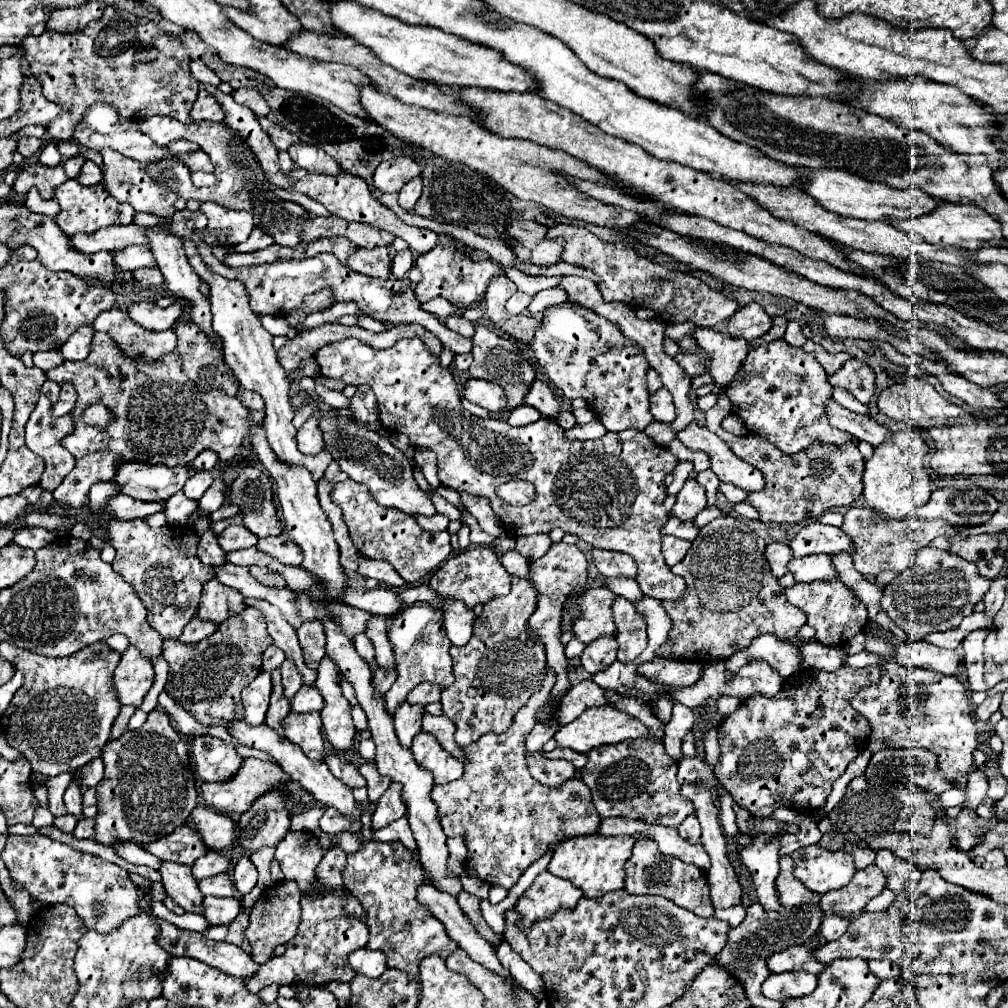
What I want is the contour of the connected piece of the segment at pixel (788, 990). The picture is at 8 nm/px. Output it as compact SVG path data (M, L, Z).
M782 972L770 974L768 980L762 984L762 994L772 1000L786 1000L806 996L816 988L816 974L810 972Z

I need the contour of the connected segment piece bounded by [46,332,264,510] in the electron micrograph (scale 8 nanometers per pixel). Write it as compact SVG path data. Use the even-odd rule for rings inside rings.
M96 332L90 344L90 354L84 360L64 360L64 364L52 368L46 372L46 378L56 384L72 382L76 388L78 400L74 410L70 412L74 420L74 432L64 436L62 446L76 458L76 468L64 478L64 482L56 488L54 504L66 510L82 510L88 506L88 488L96 484L96 480L112 480L116 474L116 468L124 460L140 460L148 464L168 464L168 466L188 466L192 458L202 450L214 450L222 462L228 462L234 458L238 446L242 444L244 436L248 434L250 422L262 422L264 412L248 412L248 408L242 406L238 398L226 396L224 392L200 392L180 370L178 354L166 354L156 364L144 364L124 360L124 354L118 350L118 346L110 340L108 334ZM90 404L104 404L114 412L114 420L108 424L108 428L102 432L94 426L86 426L80 418L82 410Z

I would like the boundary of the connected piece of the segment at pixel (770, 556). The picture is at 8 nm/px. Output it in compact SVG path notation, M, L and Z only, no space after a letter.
M772 542L766 546L766 560L776 578L782 578L788 572L788 562L792 560L792 550L788 544Z

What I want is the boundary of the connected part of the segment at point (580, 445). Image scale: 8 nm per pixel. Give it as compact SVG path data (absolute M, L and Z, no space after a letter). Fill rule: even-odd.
M346 338L320 348L314 358L318 360L322 376L330 376L332 380L344 380L346 386L370 386L378 400L378 418L382 426L390 432L406 434L412 446L434 450L438 456L438 478L444 486L450 486L458 492L488 496L496 516L510 536L518 538L540 532L548 534L554 528L562 528L566 534L574 534L594 548L630 554L638 564L636 582L646 596L658 600L680 600L684 596L684 578L676 576L660 554L660 526L668 520L668 514L662 508L662 502L666 498L664 478L676 468L678 460L666 448L652 442L644 432L606 432L598 440L580 442L564 438L562 428L550 418L542 418L520 428L510 426L502 418L476 418L462 408L452 372L440 368L438 356L430 354L424 342L418 338L400 340L388 350L376 350L356 338ZM508 480L526 480L534 484L536 498L526 506L512 506L504 502L496 496L496 488Z

